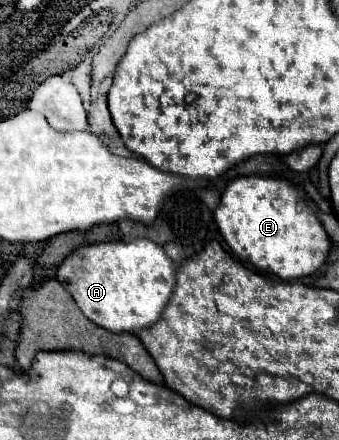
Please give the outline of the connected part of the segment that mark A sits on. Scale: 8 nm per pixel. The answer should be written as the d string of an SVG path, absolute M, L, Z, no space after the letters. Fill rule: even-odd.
M132 239L132 241L108 241L108 243L92 243L86 247L74 249L58 267L56 279L64 285L68 293L72 293L80 311L94 321L96 325L108 331L126 331L134 333L140 327L150 327L156 323L174 291L174 263L164 253L160 245L150 239Z

